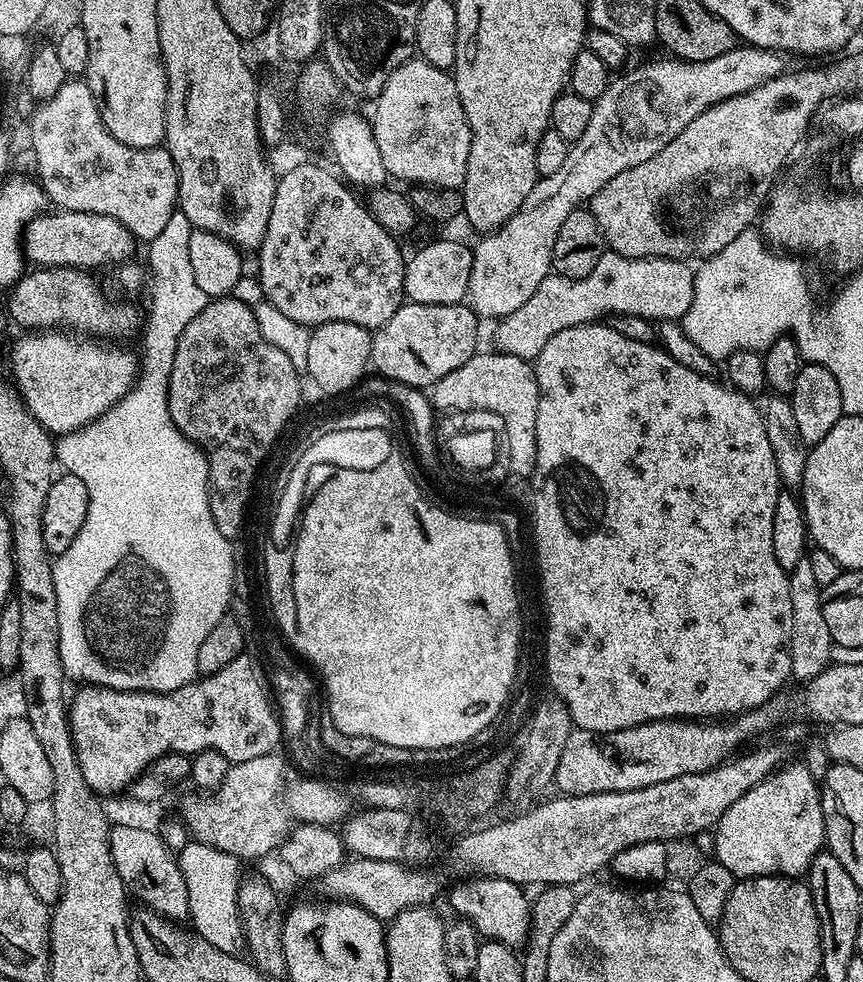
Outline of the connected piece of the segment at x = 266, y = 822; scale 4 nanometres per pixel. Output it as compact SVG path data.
M280 754L250 758L250 762L233 764L220 787L184 800L182 819L191 839L222 850L241 861L256 860L277 851L288 839L290 813L286 807L284 760Z

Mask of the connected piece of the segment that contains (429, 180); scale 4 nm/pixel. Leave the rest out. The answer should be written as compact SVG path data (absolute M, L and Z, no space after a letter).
M407 60L386 82L380 95L375 97L376 113L370 116L374 142L382 154L389 177L409 180L412 186L459 189L466 178L466 162L470 158L470 126L458 98L455 79L445 69L435 68L425 60Z

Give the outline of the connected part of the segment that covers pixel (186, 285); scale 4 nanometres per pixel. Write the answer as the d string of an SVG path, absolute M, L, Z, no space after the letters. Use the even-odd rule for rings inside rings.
M177 210L166 222L166 227L158 234L158 238L147 241L148 264L152 284L152 305L146 308L146 323L143 325L142 334L158 334L158 330L176 332L176 340L182 338L182 330L194 322L198 314L209 302L210 297L206 290L194 282L194 270L190 267L190 234L193 231L190 218Z

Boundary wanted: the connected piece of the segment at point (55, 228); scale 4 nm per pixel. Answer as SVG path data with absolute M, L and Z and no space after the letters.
M52 210L47 214L34 217L24 230L22 247L25 257L33 260L33 265L42 268L82 268L96 270L99 264L110 260L128 262L138 247L138 241L122 222L110 218L106 214L90 214L89 212L65 212Z

